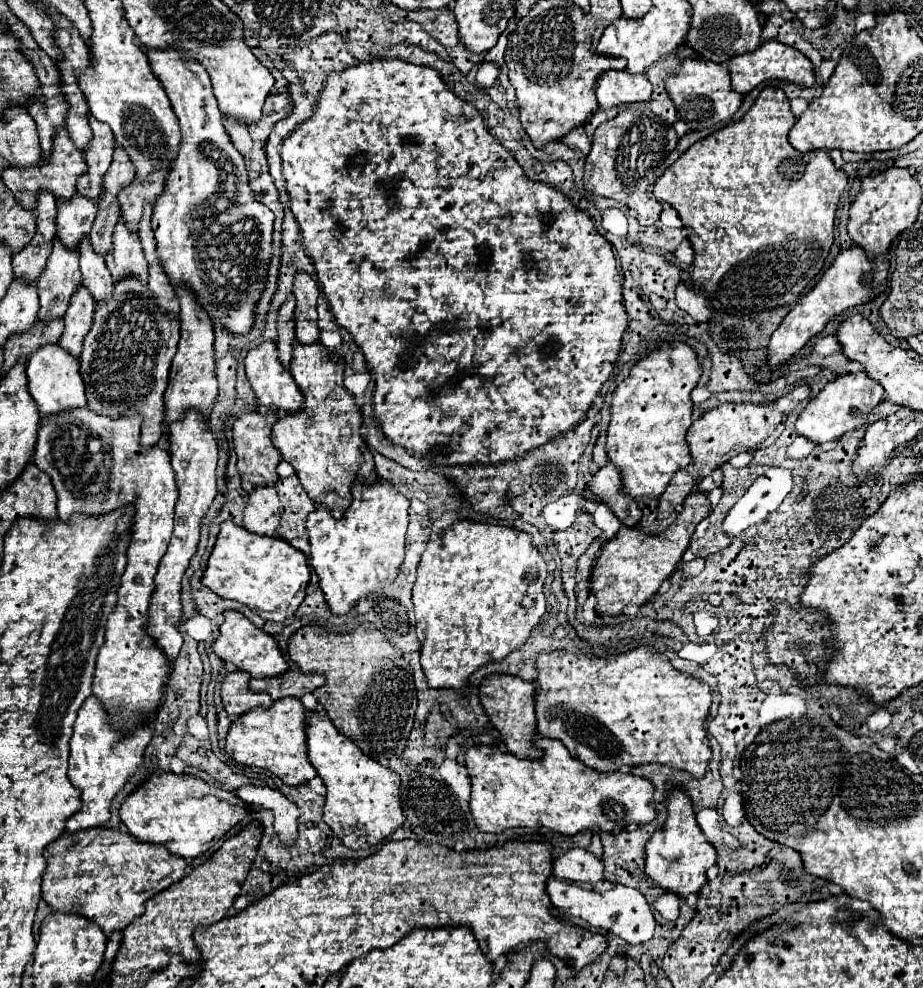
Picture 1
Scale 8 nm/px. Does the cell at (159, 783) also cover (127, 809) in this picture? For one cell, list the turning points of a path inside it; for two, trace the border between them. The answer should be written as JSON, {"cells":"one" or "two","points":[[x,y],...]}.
{"cells":"one","points":[[142,793]]}

